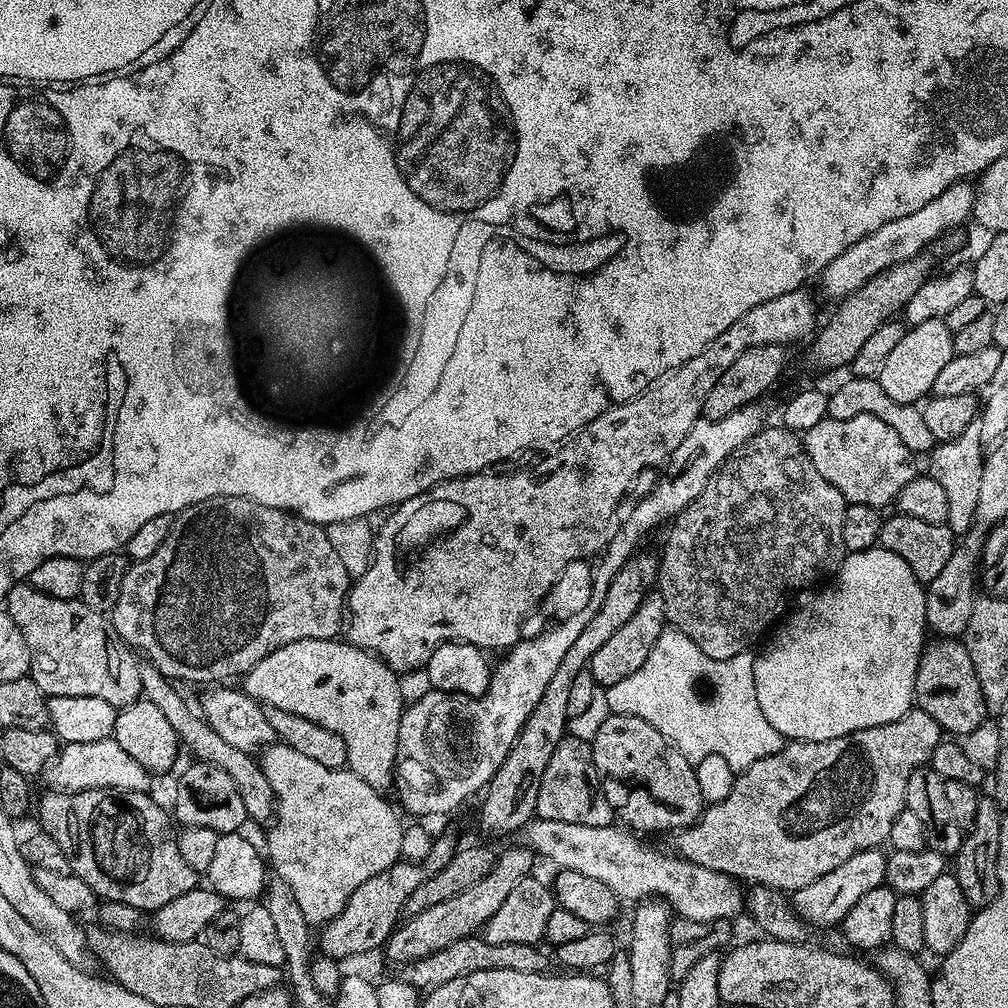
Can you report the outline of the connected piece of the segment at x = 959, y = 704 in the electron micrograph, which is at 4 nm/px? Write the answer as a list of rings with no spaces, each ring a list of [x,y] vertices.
[[[936,638],[933,641],[925,647],[918,662],[915,703],[930,714],[945,733],[959,738],[989,719],[990,700],[978,682],[978,674],[974,674],[974,662],[970,662],[964,643],[956,638]]]

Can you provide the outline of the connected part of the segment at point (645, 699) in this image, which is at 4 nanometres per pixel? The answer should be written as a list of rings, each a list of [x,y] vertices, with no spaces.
[[[665,630],[658,638],[654,650],[650,650],[650,658],[646,658],[646,662],[642,662],[642,666],[634,670],[630,678],[614,682],[614,686],[606,689],[606,695],[609,713],[650,722],[654,730],[661,732],[687,760],[693,762],[719,758],[729,769],[743,770],[774,754],[786,743],[785,737],[780,736],[774,726],[770,726],[764,709],[758,706],[758,698],[754,694],[753,653],[740,652],[729,660],[715,660],[702,654],[702,650],[698,650],[698,646],[694,646],[686,634],[675,630]]]

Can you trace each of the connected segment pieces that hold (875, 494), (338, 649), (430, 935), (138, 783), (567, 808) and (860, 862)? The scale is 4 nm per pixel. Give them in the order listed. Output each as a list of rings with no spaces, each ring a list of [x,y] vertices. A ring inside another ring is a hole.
[[[858,414],[858,418],[845,420],[824,419],[805,431],[802,439],[810,462],[814,462],[814,470],[818,470],[818,474],[822,474],[822,478],[826,478],[830,486],[842,493],[848,504],[865,504],[881,510],[887,509],[887,504],[889,507],[895,501],[902,486],[906,486],[906,482],[910,482],[918,472],[918,468],[912,465],[914,454],[906,446],[906,442],[902,442],[902,438],[898,438],[898,434],[894,434],[894,430],[890,430],[890,426],[882,422],[882,418],[874,418],[870,414]]]
[[[337,638],[290,642],[274,650],[274,654],[266,654],[266,658],[262,658],[262,662],[255,664],[243,677],[242,688],[261,705],[278,710],[290,710],[290,714],[298,714],[326,730],[334,730],[334,734],[338,734],[338,738],[346,742],[348,771],[362,778],[366,786],[385,790],[384,788],[391,789],[394,784],[398,726],[406,707],[404,692],[400,689],[400,680],[401,677],[397,672],[375,652]]]
[[[508,848],[499,853],[495,864],[487,869],[488,873],[481,875],[466,890],[454,894],[446,902],[438,902],[438,906],[430,906],[430,910],[422,910],[422,914],[409,916],[393,931],[388,938],[386,953],[392,960],[397,960],[400,966],[410,964],[418,958],[426,958],[431,952],[442,950],[442,946],[450,946],[450,942],[458,942],[467,936],[477,935],[483,929],[484,923],[502,906],[502,901],[518,886],[520,880],[529,879],[533,875],[532,860],[534,853],[531,848]]]
[[[113,738],[98,742],[64,744],[59,749],[55,760],[44,769],[42,779],[48,783],[49,789],[66,792],[111,790],[119,794],[121,792],[148,792],[150,788],[148,786],[150,773],[130,758]]]
[[[571,736],[558,742],[550,762],[546,762],[542,786],[538,786],[536,816],[541,820],[570,822],[578,826],[609,827],[613,823],[614,805],[608,800],[608,793],[596,774],[591,743],[587,739],[579,740],[578,737]]]
[[[880,848],[862,850],[858,854],[854,854],[854,858],[846,858],[846,862],[842,862],[842,866],[830,870],[830,874],[822,874],[822,878],[818,878],[818,882],[810,882],[810,886],[802,886],[797,892],[791,893],[790,903],[805,925],[817,924],[820,928],[828,928],[831,924],[839,925],[846,918],[850,906],[854,906],[854,902],[858,902],[858,898],[862,898],[862,894],[866,894],[866,890],[881,887],[885,883],[884,875],[888,865],[888,856],[882,853]]]

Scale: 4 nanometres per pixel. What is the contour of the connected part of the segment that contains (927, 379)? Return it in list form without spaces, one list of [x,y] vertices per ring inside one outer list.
[[[943,319],[911,325],[905,331],[902,342],[894,346],[893,352],[882,365],[878,377],[882,390],[886,390],[886,394],[890,394],[894,402],[916,404],[923,401],[931,393],[939,372],[944,369],[946,362],[953,358],[952,333]]]

